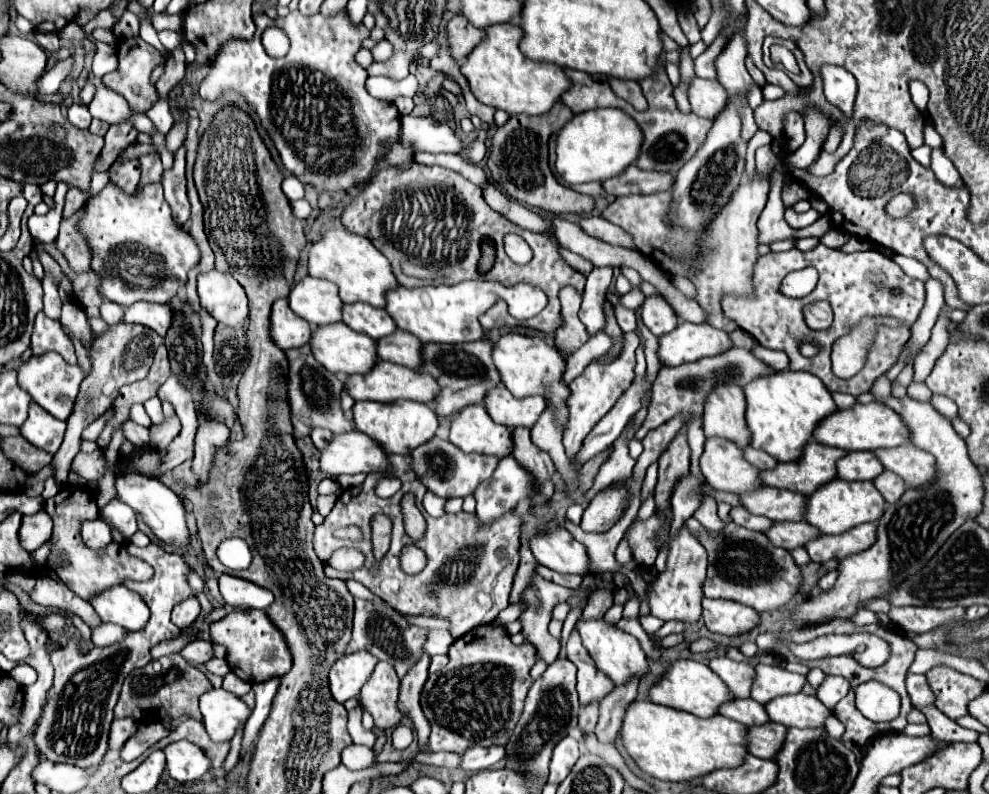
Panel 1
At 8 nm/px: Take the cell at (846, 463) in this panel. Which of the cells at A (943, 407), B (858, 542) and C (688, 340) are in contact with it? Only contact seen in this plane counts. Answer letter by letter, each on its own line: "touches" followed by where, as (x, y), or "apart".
A: apart
B: apart
C: apart

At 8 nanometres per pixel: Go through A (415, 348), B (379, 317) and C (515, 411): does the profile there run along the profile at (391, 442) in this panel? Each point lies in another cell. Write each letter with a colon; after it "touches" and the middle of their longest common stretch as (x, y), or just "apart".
A: apart
B: apart
C: apart

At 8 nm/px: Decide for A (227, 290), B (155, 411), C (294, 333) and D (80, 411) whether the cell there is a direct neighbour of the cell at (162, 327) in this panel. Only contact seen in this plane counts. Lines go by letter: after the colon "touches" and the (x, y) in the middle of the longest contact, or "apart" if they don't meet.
A: apart
B: apart
C: apart
D: touches (144, 325)

